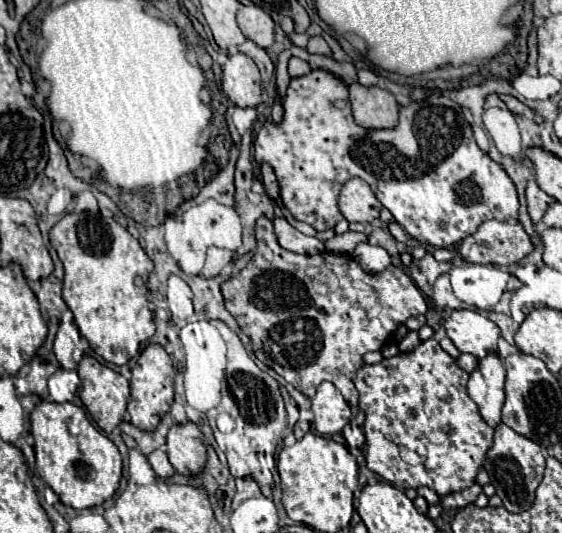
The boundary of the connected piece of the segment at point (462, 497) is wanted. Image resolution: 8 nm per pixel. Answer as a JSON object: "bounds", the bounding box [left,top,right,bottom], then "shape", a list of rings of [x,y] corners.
{"bounds":[453,483,481,507],"shape":[[[475,483],[475,485],[473,485],[473,487],[469,487],[469,489],[457,491],[457,493],[453,495],[453,499],[455,499],[457,507],[467,507],[467,505],[475,503],[475,499],[477,499],[477,495],[479,495],[479,493],[481,493],[481,485],[479,485],[479,483]]]}

